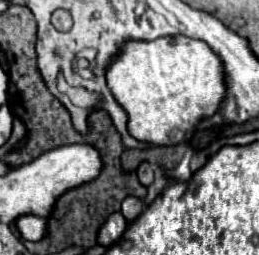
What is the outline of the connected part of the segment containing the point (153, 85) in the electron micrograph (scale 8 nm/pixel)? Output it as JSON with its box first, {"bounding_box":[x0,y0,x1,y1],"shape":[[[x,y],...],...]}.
{"bounding_box":[105,36,225,146],"shape":[[[167,36],[167,38],[155,38],[151,42],[127,40],[123,42],[123,46],[119,46],[119,54],[111,58],[111,64],[105,74],[113,98],[127,112],[129,134],[135,140],[153,146],[179,144],[183,140],[183,134],[189,132],[201,118],[213,116],[225,98],[223,66],[219,58],[211,52],[211,48],[205,42],[187,36]]]}

